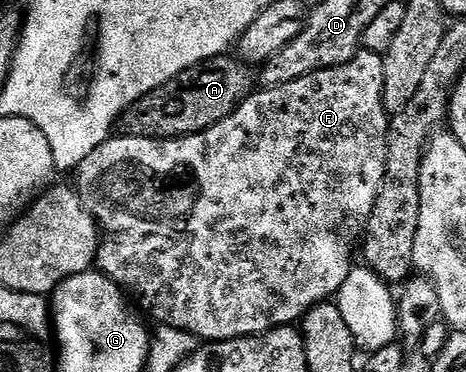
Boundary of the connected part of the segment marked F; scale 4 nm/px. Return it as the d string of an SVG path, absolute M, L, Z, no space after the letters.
M361 50L353 60L342 66L323 68L314 74L294 78L294 82L286 82L277 88L265 87L253 91L248 99L237 106L234 114L193 136L180 136L176 140L151 140L123 134L113 135L102 146L98 146L94 154L85 158L74 172L74 187L80 194L80 200L104 231L100 248L96 252L95 267L109 276L125 293L131 294L135 307L145 317L153 316L157 325L188 332L200 342L261 336L271 328L283 328L303 321L309 308L335 297L346 281L354 267L352 251L355 248L357 251L358 241L363 237L364 228L374 210L374 202L386 174L390 116L384 110L383 89L383 55Z

